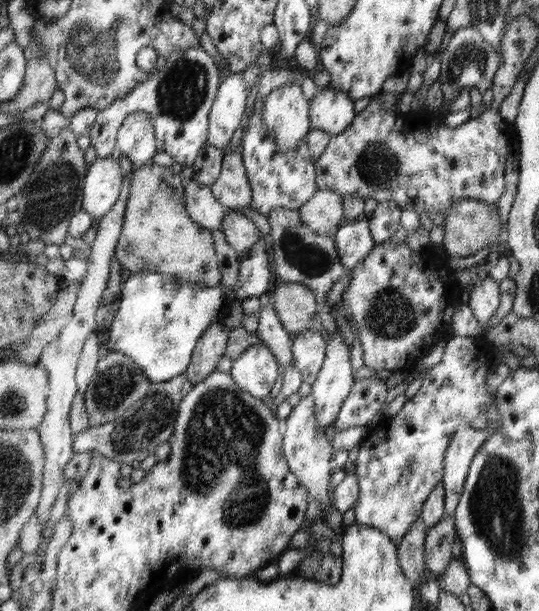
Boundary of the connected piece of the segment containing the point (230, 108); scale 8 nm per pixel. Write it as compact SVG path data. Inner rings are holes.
M229 72L229 75L223 76L220 92L212 103L208 138L211 146L228 148L234 132L242 124L248 93L241 72Z

